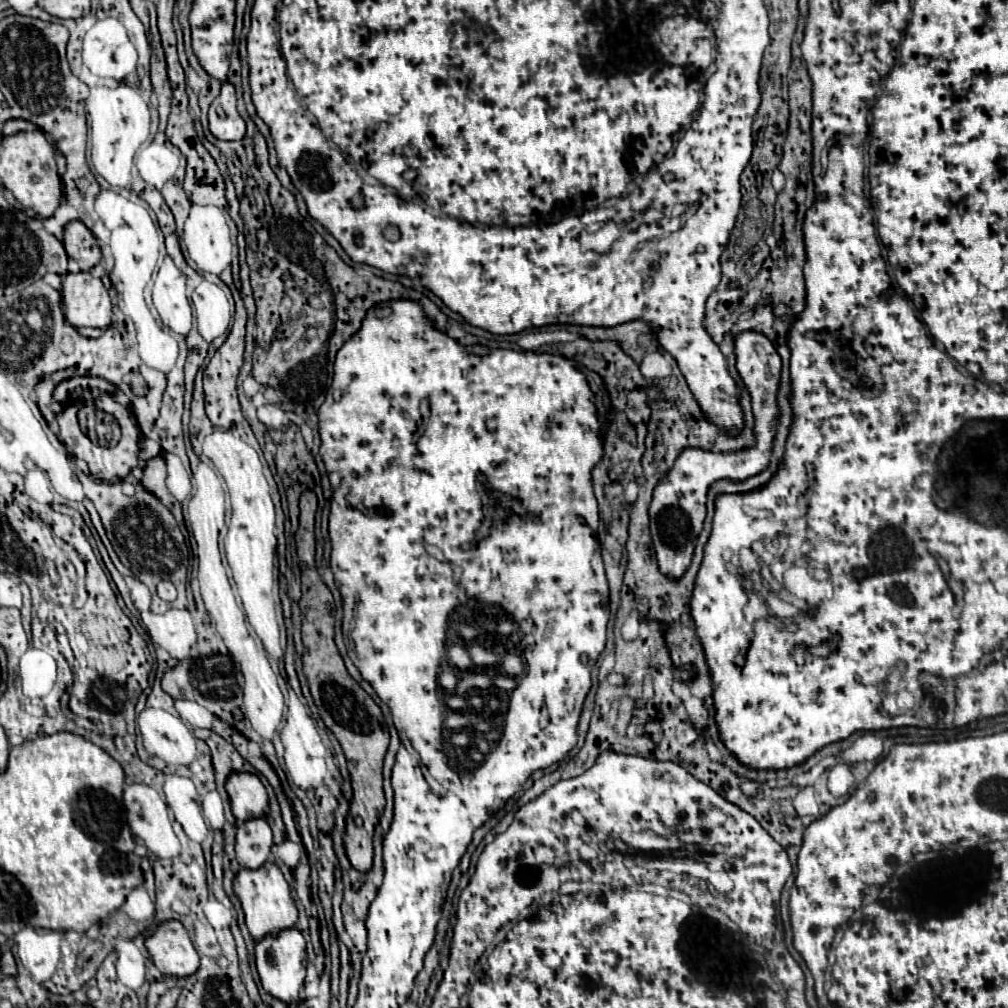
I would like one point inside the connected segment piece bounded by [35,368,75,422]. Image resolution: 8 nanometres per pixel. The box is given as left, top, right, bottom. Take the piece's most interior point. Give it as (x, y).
(44, 392)

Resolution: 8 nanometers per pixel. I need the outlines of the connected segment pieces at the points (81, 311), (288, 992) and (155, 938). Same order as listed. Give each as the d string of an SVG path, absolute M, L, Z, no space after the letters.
M77 272L77 274L67 274L63 280L63 302L65 302L65 318L69 320L71 326L91 326L91 328L101 328L105 330L112 324L112 302L103 288L103 282L99 278L93 278L89 272Z
M289 928L287 932L279 932L279 936L265 936L255 944L255 964L261 978L261 986L271 996L279 998L285 1004L299 1002L299 992L305 980L305 966L307 966L307 952L305 952L305 938L297 928Z
M163 922L153 936L145 940L153 964L163 976L187 978L199 970L199 954L193 948L181 922Z

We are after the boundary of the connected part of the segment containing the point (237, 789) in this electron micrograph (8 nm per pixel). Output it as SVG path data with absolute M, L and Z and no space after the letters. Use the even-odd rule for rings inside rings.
M247 774L231 776L231 780L227 780L227 792L231 798L233 816L239 822L261 818L269 810L269 798L265 786L257 776Z

